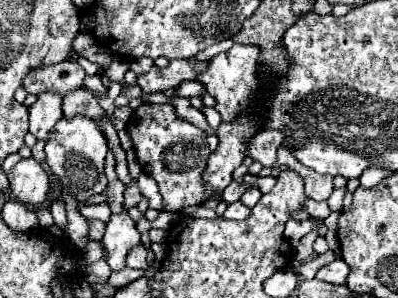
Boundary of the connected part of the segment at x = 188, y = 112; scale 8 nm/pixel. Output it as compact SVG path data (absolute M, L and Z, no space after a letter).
M174 97L171 99L172 104L176 108L176 113L182 119L198 126L201 130L209 134L215 134L211 127L209 126L205 116L201 111L194 108L188 98L184 97Z

